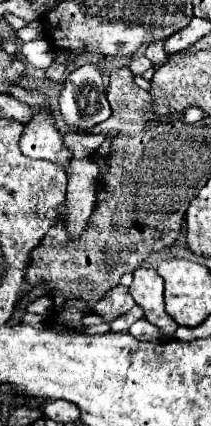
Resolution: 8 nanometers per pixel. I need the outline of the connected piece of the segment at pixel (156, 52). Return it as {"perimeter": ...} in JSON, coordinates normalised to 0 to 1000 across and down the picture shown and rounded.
{"perimeter":[[[720,99],[692,113],[692,136],[730,150],[730,155],[768,155],[787,146],[787,122],[777,122],[777,99]]]}

